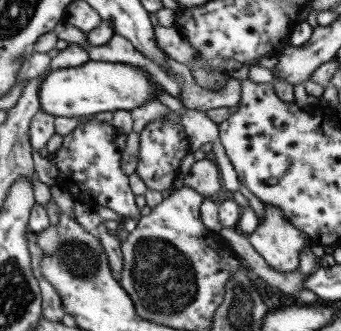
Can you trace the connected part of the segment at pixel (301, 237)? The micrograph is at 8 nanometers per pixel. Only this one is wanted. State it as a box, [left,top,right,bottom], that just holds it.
[247,203,308,272]

